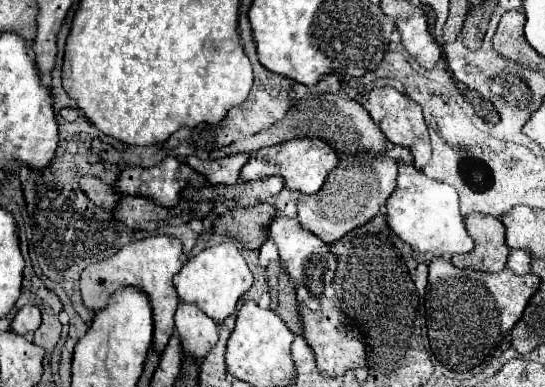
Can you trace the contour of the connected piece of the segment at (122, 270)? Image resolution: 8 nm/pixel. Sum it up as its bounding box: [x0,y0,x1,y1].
[81,236,183,352]

